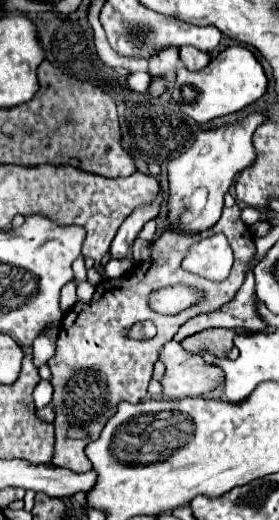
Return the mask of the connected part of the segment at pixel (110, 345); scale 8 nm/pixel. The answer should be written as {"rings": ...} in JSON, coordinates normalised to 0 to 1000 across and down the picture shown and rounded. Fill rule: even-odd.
{"rings":[[[853,396],[803,400],[796,419],[753,442],[738,442],[738,446],[717,446],[717,450],[645,450],[645,446],[588,442],[588,450],[552,465],[552,485],[545,485],[552,504],[538,504],[538,508],[487,508],[487,515],[473,519],[473,531],[437,531],[437,535],[401,535],[401,538],[358,542],[358,546],[387,546],[387,554],[366,550],[366,554],[344,558],[344,565],[337,565],[337,573],[323,581],[280,581],[280,585],[258,588],[258,596],[215,619],[215,642],[208,642],[201,681],[194,681],[194,688],[172,692],[172,704],[179,704],[179,715],[186,715],[179,738],[194,742],[186,777],[194,777],[194,792],[201,792],[201,804],[194,804],[201,862],[194,862],[186,892],[244,900],[258,908],[315,908],[330,900],[323,885],[301,873],[301,858],[358,838],[373,815],[394,808],[394,800],[416,792],[416,781],[437,769],[487,777],[487,773],[502,773],[502,769],[523,765],[530,735],[545,727],[545,704],[566,692],[566,673],[581,669],[581,662],[602,658],[602,654],[616,654],[616,646],[631,642],[631,631],[645,631],[645,623],[667,619],[674,612],[688,612],[703,604],[724,604],[724,600],[746,600],[746,596],[774,596],[774,592],[789,592],[789,585],[810,585],[817,577],[832,577],[839,565],[853,562],[853,554],[875,542],[882,508],[903,500],[903,492],[910,492],[910,458],[903,458],[903,446],[889,442],[889,435],[860,423],[860,400]],[[760,450],[803,450],[817,458],[824,473],[839,477],[839,512],[832,512],[824,531],[803,542],[760,542],[760,538],[717,535],[703,527],[681,527],[681,523],[652,519],[652,512],[645,512],[645,504],[659,496],[659,485],[674,485],[674,477],[695,465],[710,465],[724,458],[746,458]],[[624,546],[667,546],[681,554],[710,554],[731,573],[710,577],[703,585],[688,585],[681,592],[638,600],[631,608],[588,608],[588,604],[566,604],[559,596],[545,596],[538,585],[530,585],[530,569],[545,562],[573,558],[573,554],[602,554],[602,550],[624,550]],[[509,615],[545,615],[566,627],[566,642],[552,650],[538,650],[538,654],[473,654],[473,650],[459,650],[444,635],[459,635],[473,623],[509,619]],[[251,819],[294,819],[294,823],[308,823],[315,838],[308,842],[251,842],[244,838],[244,823]]]}

